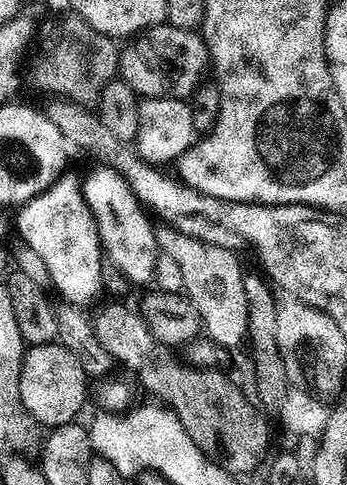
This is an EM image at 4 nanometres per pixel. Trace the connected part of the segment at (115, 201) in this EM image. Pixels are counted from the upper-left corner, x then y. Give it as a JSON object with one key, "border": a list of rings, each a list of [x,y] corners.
{"border":[[[99,163],[82,180],[82,196],[93,214],[96,222],[98,240],[102,244],[102,251],[111,264],[124,274],[133,285],[151,283],[154,276],[155,258],[159,253],[157,233],[151,226],[143,208],[135,196],[135,192],[128,186],[127,180],[105,163]]]}

